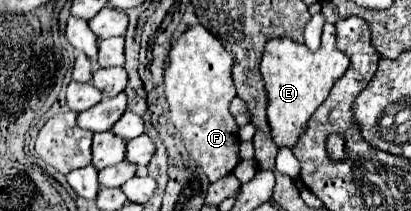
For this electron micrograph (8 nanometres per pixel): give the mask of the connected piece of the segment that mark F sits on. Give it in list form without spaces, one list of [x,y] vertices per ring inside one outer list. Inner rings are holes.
[[[201,24],[189,26],[173,42],[169,50],[169,64],[165,68],[163,86],[169,102],[169,118],[181,132],[189,156],[211,182],[227,176],[239,162],[239,126],[229,114],[229,102],[235,98],[231,68],[231,54]]]

